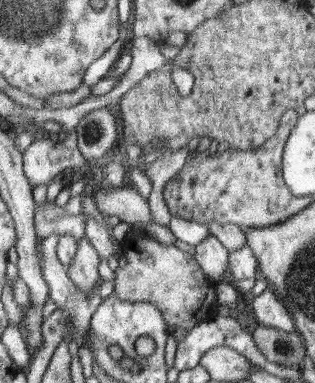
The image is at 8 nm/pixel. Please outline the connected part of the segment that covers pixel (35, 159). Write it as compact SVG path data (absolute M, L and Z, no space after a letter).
M50 137L34 140L23 151L23 171L31 188L50 184L60 178L66 167L78 167L84 156L76 147L74 139Z

